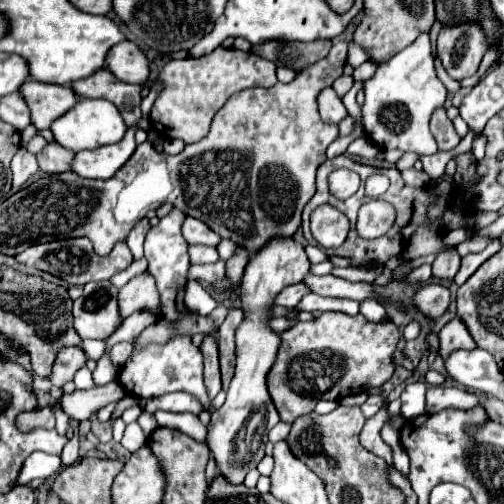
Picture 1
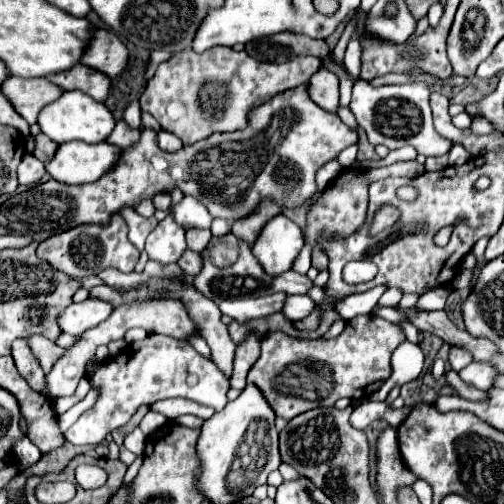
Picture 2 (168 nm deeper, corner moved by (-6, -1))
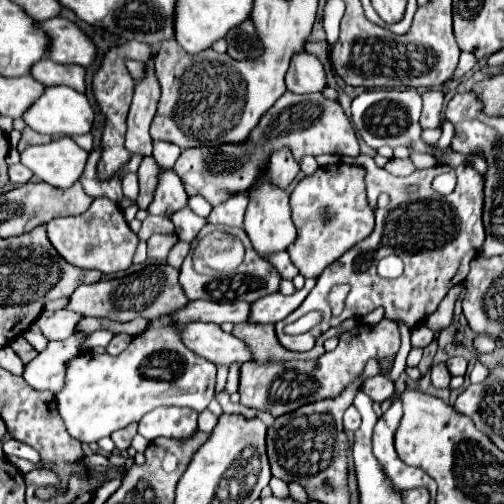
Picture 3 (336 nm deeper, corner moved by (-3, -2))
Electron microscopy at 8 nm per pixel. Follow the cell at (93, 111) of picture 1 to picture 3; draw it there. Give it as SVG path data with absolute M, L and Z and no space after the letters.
M55 86L55 88L45 88L43 96L23 114L23 120L27 122L29 128L33 128L39 134L47 134L47 136L81 136L81 134L91 132L95 112L93 112L93 108L91 108L85 94L75 92L73 88L67 88L67 86Z

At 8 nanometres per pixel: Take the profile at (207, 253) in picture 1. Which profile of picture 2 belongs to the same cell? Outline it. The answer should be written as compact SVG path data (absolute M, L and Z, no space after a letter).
M188 229L188 231L186 231L188 249L192 249L192 251L196 251L196 253L204 251L204 249L208 247L208 243L210 243L210 237L212 237L210 229Z

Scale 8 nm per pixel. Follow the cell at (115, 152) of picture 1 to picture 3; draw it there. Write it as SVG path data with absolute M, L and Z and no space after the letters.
M65 136L49 144L25 148L21 152L21 164L31 168L39 180L65 190L81 178L87 156L87 150Z

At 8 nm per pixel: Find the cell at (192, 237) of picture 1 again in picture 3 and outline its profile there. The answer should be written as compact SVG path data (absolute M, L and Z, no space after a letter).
M161 170L155 198L153 204L149 206L149 214L159 214L169 218L187 204L189 204L189 194L185 192L179 176L173 170Z

